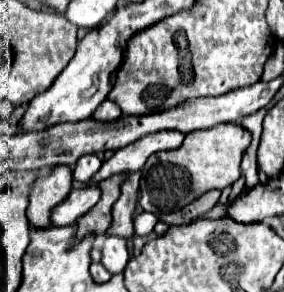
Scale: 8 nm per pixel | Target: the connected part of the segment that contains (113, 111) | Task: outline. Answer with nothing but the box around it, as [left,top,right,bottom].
[92,100,122,120]

